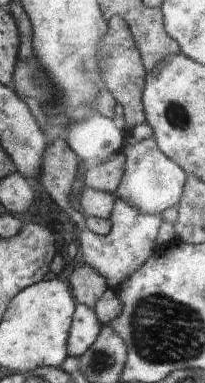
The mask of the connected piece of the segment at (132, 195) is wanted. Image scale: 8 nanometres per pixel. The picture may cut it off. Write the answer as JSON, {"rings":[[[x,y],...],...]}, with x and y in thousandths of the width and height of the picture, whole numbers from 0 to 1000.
{"rings":[[[741,358],[624,373],[610,389],[610,457],[556,509],[615,520],[615,530],[693,556],[795,556],[824,540],[868,538],[912,473],[912,454],[883,436],[790,399]]]}

